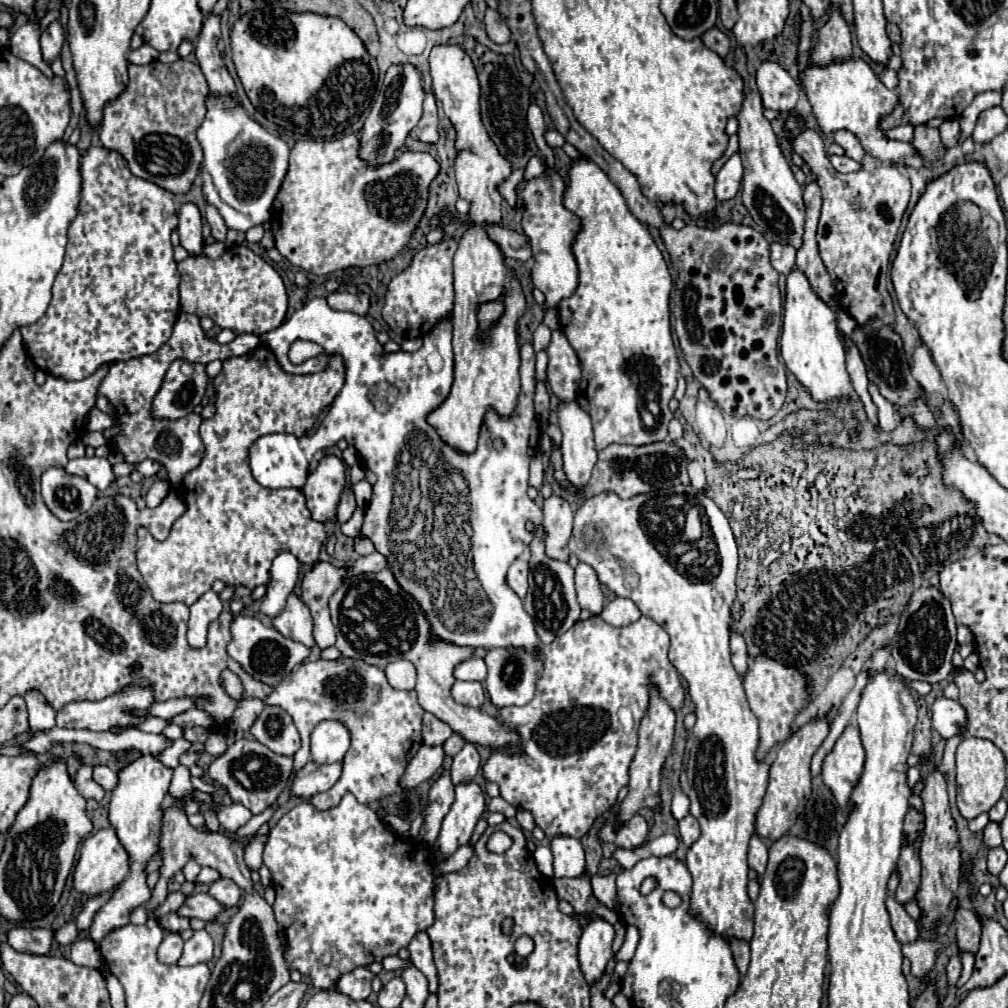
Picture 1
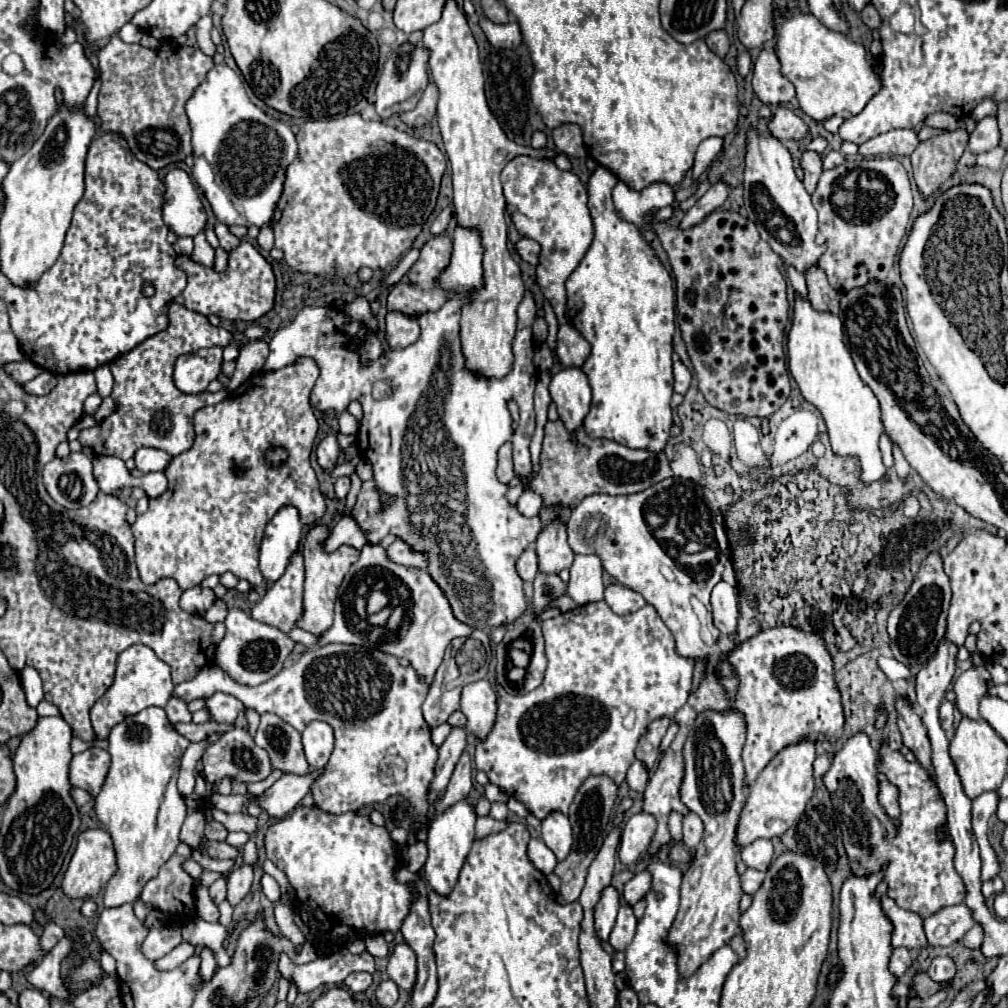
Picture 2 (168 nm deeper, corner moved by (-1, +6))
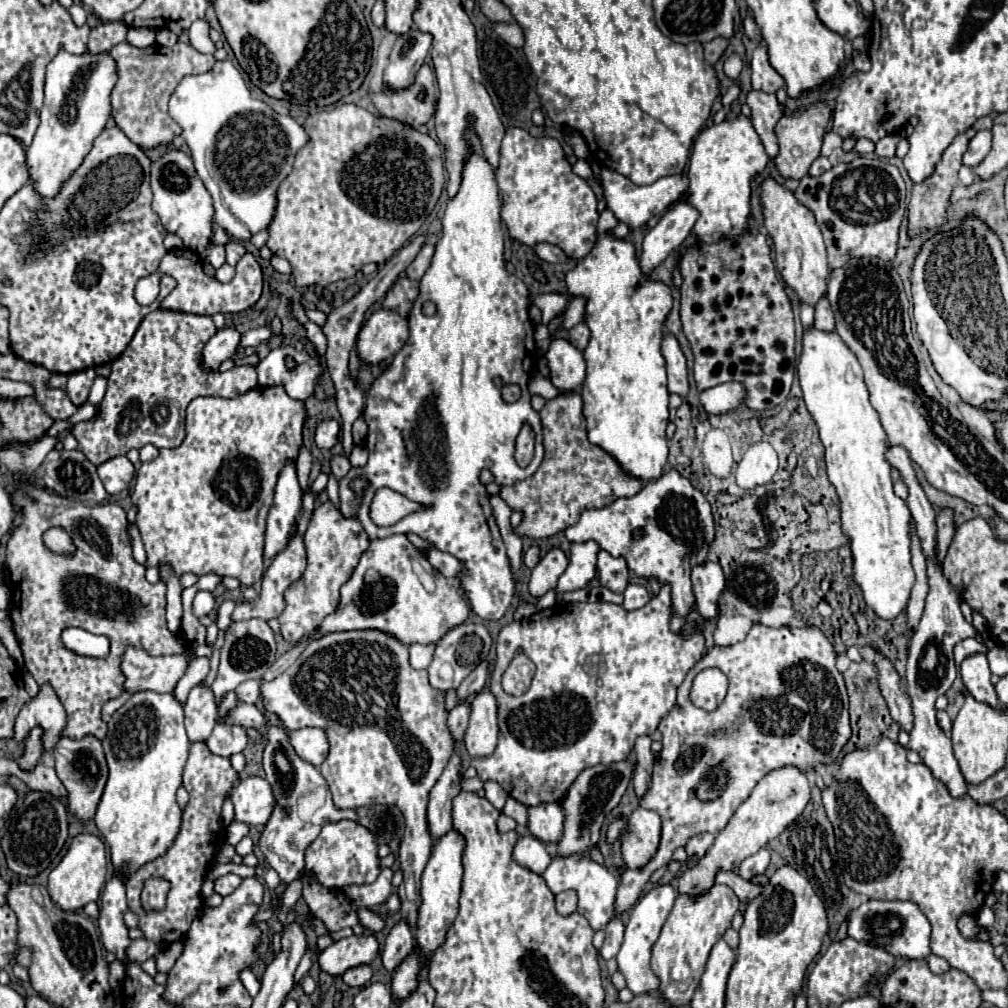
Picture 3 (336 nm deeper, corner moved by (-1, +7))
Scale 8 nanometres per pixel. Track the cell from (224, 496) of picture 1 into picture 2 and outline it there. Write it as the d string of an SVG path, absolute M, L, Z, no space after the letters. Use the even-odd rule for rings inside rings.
M300 357L296 363L278 371L264 375L254 373L246 383L232 391L228 399L194 413L194 445L172 457L164 469L168 489L160 497L148 499L148 511L132 525L136 537L136 565L144 583L152 585L162 577L172 577L182 589L190 589L200 585L200 581L212 573L222 575L230 571L238 579L246 579L252 587L258 587L264 581L258 567L258 551L264 527L272 515L288 503L300 507L300 517L306 525L314 525L324 515L324 495L320 493L316 473L310 467L310 449L318 431L318 421L310 405L310 391L318 375L318 365L312 359ZM270 447L280 447L288 453L286 461L278 467L266 461L266 451Z

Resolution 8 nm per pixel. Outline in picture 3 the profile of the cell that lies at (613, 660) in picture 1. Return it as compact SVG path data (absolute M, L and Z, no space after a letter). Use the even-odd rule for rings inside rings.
M662 586L658 596L652 596L644 608L632 612L610 602L560 602L502 628L496 642L496 668L490 682L490 690L498 700L500 738L490 756L472 758L470 766L478 770L484 782L498 782L508 796L524 806L538 806L544 802L562 802L568 786L572 786L582 770L626 760L636 738L644 734L652 736L660 720L670 714L676 704L678 686L684 682L688 670L702 658L704 636L692 630L694 622L700 622L702 616L692 612L688 620L690 628L684 636L670 632L670 586ZM516 650L524 650L536 664L530 690L518 698L506 694L500 686L502 672Z

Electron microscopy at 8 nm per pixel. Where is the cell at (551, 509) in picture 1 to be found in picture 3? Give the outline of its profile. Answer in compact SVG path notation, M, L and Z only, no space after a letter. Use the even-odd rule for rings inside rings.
M550 548L542 560L538 562L538 566L532 570L528 588L530 594L540 598L542 594L546 594L546 590L554 588L558 578L564 574L564 570L568 568L568 558L564 554L562 548Z

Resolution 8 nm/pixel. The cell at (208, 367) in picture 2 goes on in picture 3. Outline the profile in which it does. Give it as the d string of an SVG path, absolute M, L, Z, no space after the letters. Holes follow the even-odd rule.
M234 328L218 330L216 336L212 336L202 350L204 370L208 372L218 370L218 366L234 354L234 350L238 348L238 342L240 342L240 334Z

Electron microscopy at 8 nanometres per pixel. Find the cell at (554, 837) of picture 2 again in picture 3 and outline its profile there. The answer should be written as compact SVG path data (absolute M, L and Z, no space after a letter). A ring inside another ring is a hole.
M560 804L528 808L528 828L542 842L558 842L564 834L564 812Z

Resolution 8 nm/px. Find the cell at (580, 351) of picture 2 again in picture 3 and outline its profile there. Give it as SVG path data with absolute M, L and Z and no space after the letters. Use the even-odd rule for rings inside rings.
M580 322L580 324L576 324L574 328L570 328L570 330L568 330L568 340L582 352L582 350L588 346L588 340L590 340L590 330L588 330L588 326L586 326L584 322Z

